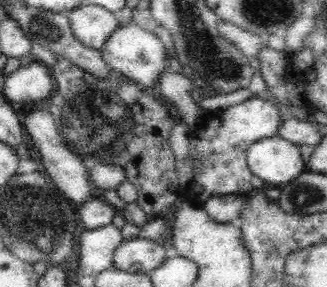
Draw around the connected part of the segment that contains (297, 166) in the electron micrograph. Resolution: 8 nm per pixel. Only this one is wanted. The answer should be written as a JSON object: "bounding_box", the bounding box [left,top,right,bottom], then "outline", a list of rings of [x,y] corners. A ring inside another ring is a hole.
{"bounding_box":[246,135,306,186],"outline":[[[277,135],[253,142],[246,159],[250,172],[269,184],[284,186],[306,172],[299,145]]]}

